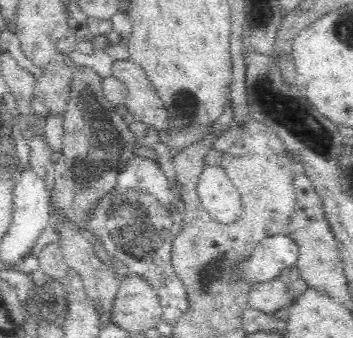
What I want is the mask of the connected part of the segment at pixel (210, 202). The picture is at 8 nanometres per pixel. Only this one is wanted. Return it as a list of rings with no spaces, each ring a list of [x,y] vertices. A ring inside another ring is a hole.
[[[205,164],[196,183],[203,209],[220,223],[232,223],[242,213],[241,195],[227,171],[219,165]]]

